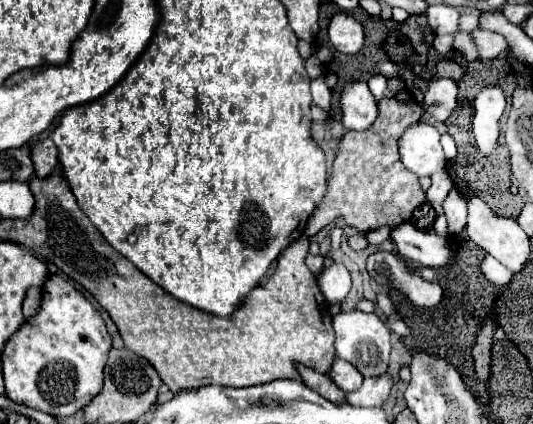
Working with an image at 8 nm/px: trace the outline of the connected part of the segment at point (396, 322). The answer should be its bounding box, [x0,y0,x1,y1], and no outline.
[387,314,410,337]

